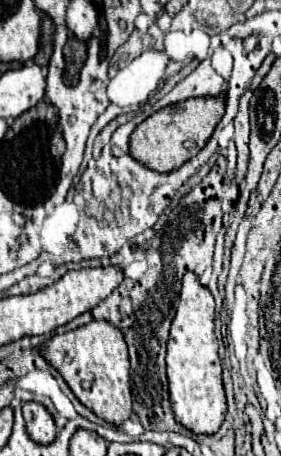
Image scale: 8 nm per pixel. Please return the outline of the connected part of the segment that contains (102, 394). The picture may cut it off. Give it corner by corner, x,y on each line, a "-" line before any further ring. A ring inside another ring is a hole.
91,321
83,327
53,335
47,339
39,353
49,361
53,369
65,379
73,395
91,409
99,419
123,425
131,415
131,383
129,383
129,357
127,345
119,329
107,321

